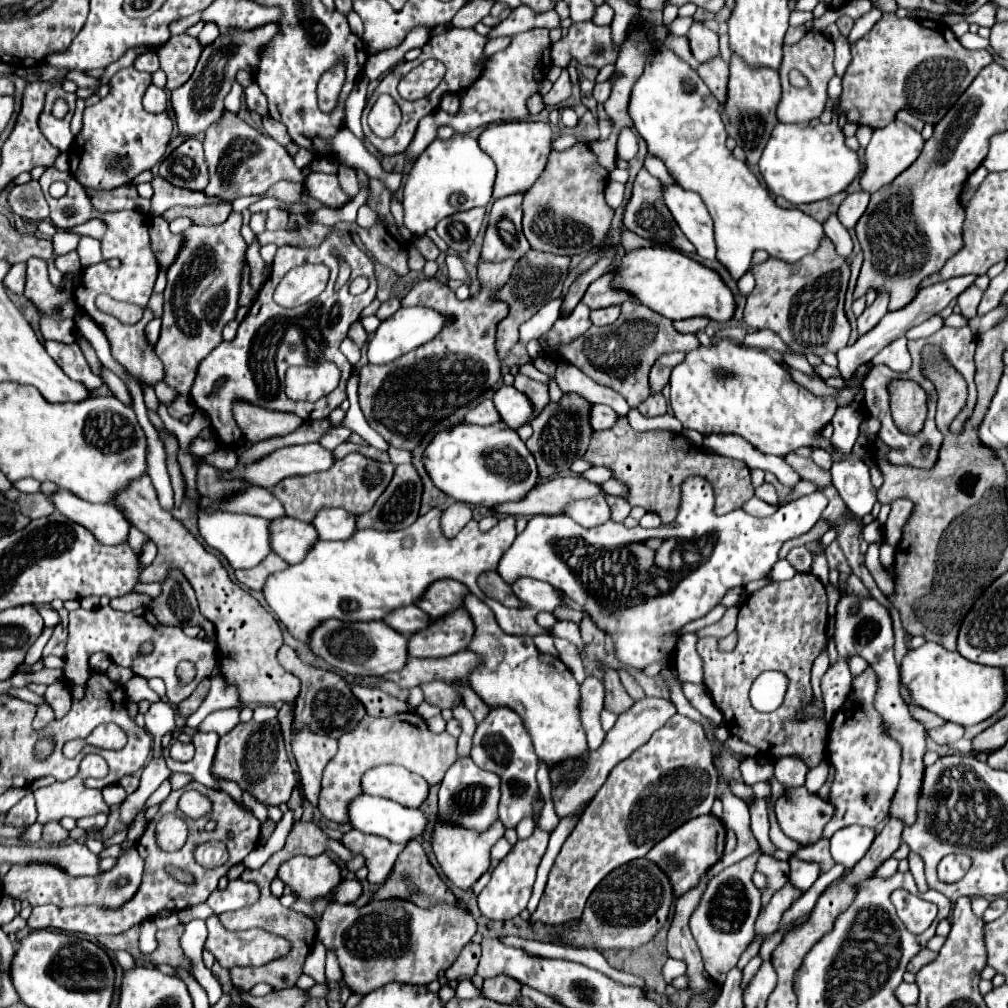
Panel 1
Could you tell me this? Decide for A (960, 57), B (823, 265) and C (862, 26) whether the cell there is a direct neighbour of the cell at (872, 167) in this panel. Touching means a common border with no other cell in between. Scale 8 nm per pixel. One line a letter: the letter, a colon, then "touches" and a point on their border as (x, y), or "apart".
A: touches (885, 125)
B: apart
C: apart

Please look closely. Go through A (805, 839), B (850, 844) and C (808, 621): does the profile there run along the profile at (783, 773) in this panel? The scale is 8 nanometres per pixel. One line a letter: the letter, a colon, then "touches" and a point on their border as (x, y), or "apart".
A: touches (794, 788)
B: apart
C: touches (796, 757)

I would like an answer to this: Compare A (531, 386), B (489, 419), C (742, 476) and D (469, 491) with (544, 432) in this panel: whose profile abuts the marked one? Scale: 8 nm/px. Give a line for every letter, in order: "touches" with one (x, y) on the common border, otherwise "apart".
A: touches (543, 407)
B: apart
C: touches (590, 442)
D: touches (533, 456)

